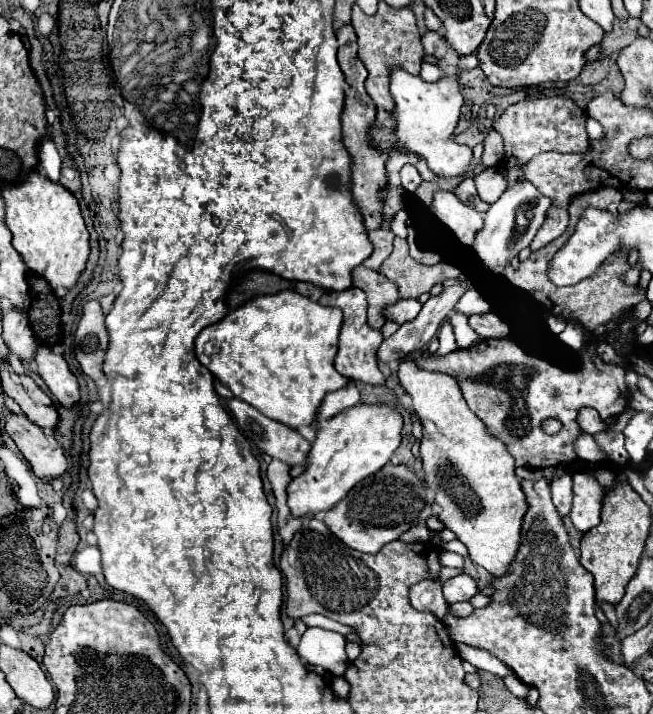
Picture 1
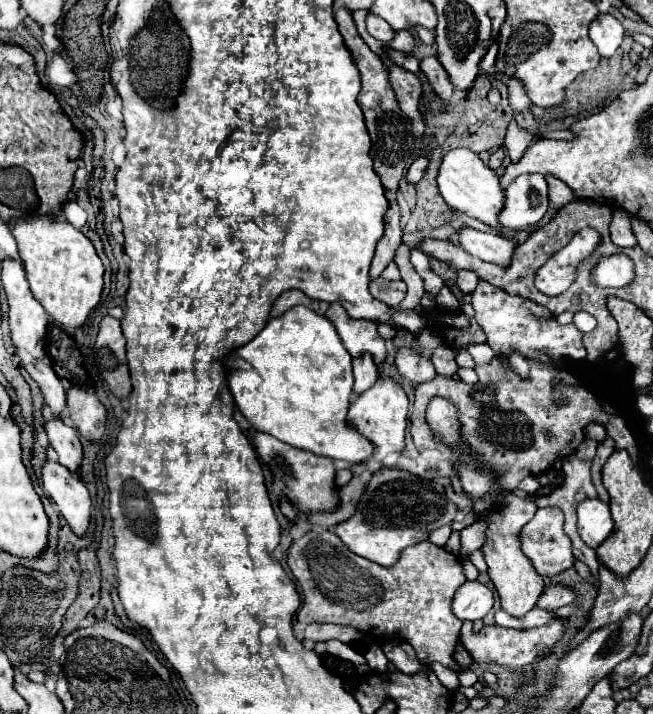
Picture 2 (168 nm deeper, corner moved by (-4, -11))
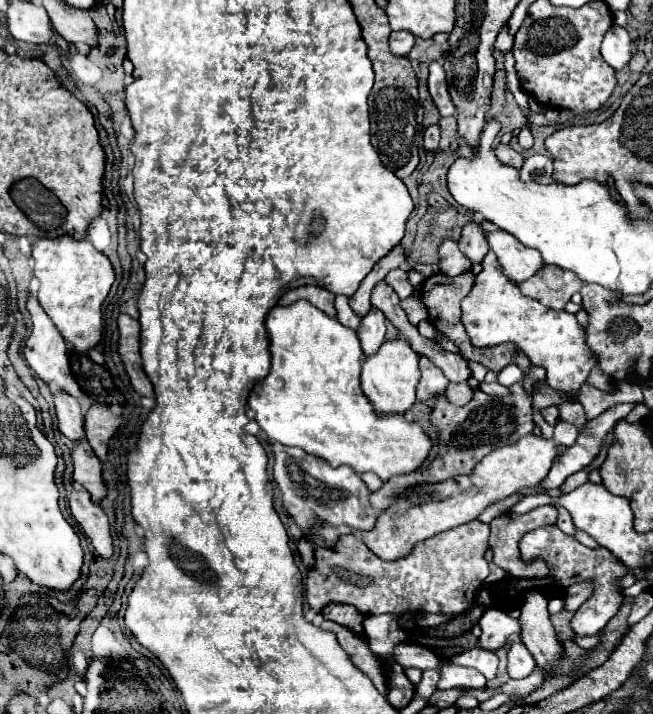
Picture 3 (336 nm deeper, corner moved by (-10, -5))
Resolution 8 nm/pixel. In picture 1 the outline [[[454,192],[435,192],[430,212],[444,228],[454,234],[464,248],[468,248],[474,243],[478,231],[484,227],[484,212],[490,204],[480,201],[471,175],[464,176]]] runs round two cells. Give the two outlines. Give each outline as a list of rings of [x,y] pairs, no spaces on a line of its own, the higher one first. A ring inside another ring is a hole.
[[[471,175],[464,176],[454,192],[460,201],[465,202],[466,205],[470,205],[476,211],[485,212],[490,207],[490,204],[480,201],[480,197],[476,193],[474,178]]]
[[[445,190],[435,192],[432,202],[430,212],[439,223],[450,230],[464,248],[472,246],[478,231],[484,227],[484,212],[476,211]]]

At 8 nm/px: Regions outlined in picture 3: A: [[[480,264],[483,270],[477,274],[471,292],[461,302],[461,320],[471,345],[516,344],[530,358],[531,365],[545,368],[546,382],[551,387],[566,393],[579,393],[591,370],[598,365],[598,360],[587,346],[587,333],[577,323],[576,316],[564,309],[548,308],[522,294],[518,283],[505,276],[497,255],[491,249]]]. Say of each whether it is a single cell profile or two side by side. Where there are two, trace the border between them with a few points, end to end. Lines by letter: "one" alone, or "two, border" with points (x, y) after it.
A: one

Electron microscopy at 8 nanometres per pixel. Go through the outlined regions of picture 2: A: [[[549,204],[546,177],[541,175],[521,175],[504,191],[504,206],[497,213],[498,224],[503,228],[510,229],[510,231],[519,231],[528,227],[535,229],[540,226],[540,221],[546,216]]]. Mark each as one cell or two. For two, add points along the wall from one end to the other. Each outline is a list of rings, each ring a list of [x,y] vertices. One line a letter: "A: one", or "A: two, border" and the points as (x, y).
A: one

